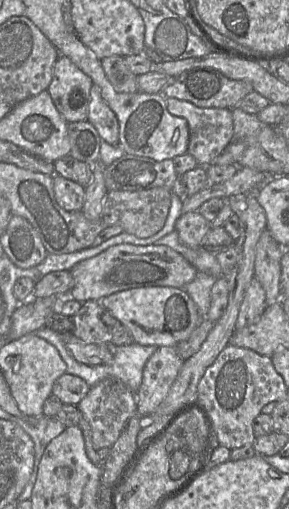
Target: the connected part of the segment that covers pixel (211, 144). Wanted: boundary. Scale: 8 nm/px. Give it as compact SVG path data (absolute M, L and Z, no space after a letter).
M176 98L165 99L167 110L173 116L187 120L189 127L188 153L198 163L198 166L208 166L220 155L233 139L233 118L228 108L201 108L189 101Z

